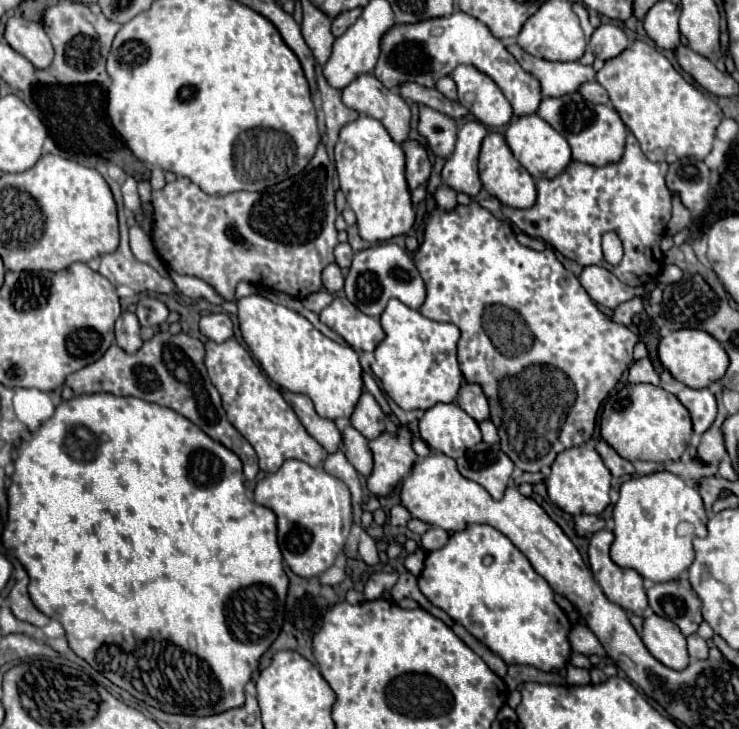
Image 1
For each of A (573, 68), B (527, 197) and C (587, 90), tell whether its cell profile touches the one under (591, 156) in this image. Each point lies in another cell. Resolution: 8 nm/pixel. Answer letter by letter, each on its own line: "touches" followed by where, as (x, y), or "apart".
A: touches (560, 96)
B: apart
C: touches (590, 100)

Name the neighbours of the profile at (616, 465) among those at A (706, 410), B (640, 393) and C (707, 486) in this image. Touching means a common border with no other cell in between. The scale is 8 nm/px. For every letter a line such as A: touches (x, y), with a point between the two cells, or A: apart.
A: apart
B: touches (615, 450)
C: apart

